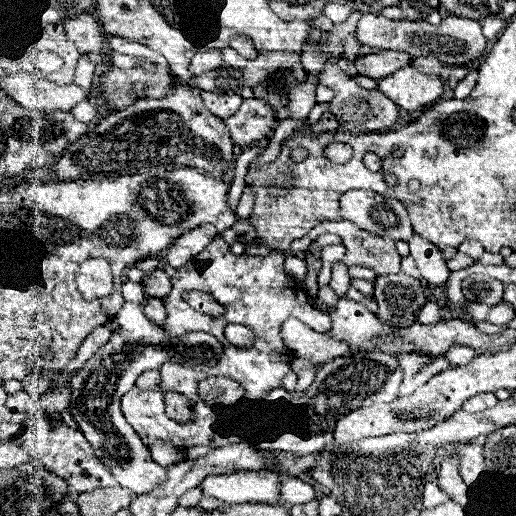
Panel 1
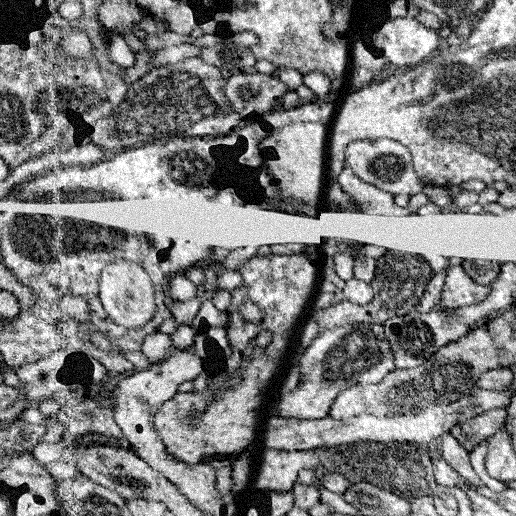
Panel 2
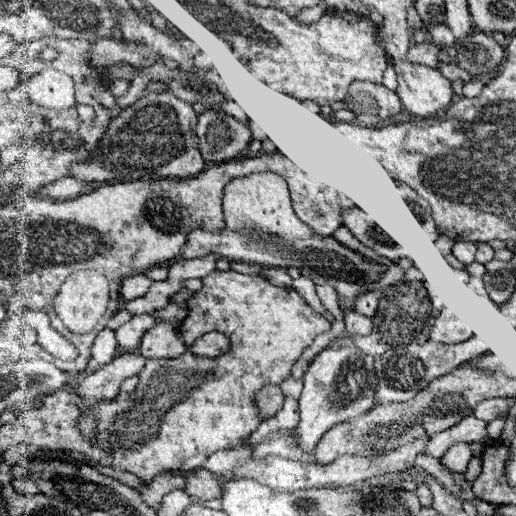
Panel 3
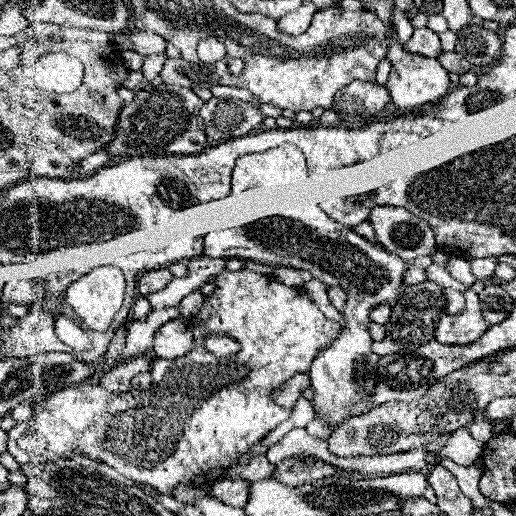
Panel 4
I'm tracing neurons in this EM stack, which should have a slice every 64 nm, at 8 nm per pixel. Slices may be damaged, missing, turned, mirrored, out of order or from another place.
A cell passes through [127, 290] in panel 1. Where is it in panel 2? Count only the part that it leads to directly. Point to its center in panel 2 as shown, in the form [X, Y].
[185, 311]

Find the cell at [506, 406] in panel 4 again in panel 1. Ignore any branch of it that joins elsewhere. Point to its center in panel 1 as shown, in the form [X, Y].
[477, 404]

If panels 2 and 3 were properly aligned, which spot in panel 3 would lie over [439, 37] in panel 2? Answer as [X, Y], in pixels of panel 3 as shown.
[451, 87]

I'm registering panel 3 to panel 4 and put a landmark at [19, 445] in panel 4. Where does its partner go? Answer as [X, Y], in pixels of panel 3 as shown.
[7, 451]

